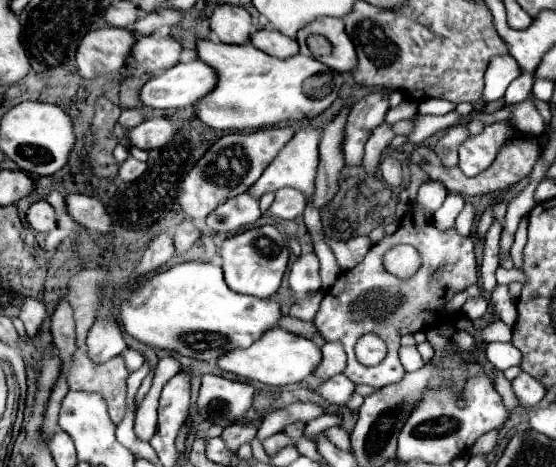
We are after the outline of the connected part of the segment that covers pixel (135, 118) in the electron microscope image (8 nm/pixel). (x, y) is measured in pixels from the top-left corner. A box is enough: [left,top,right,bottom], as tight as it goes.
[118,108,146,128]

